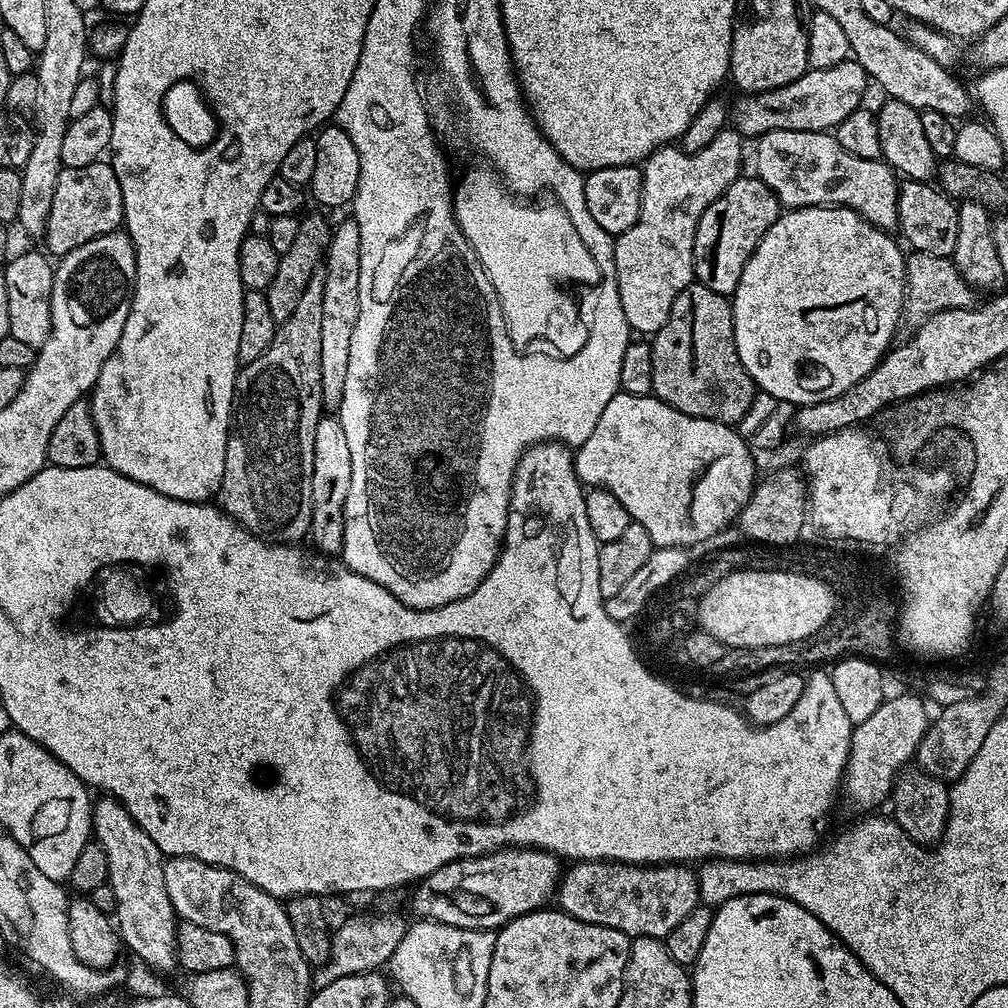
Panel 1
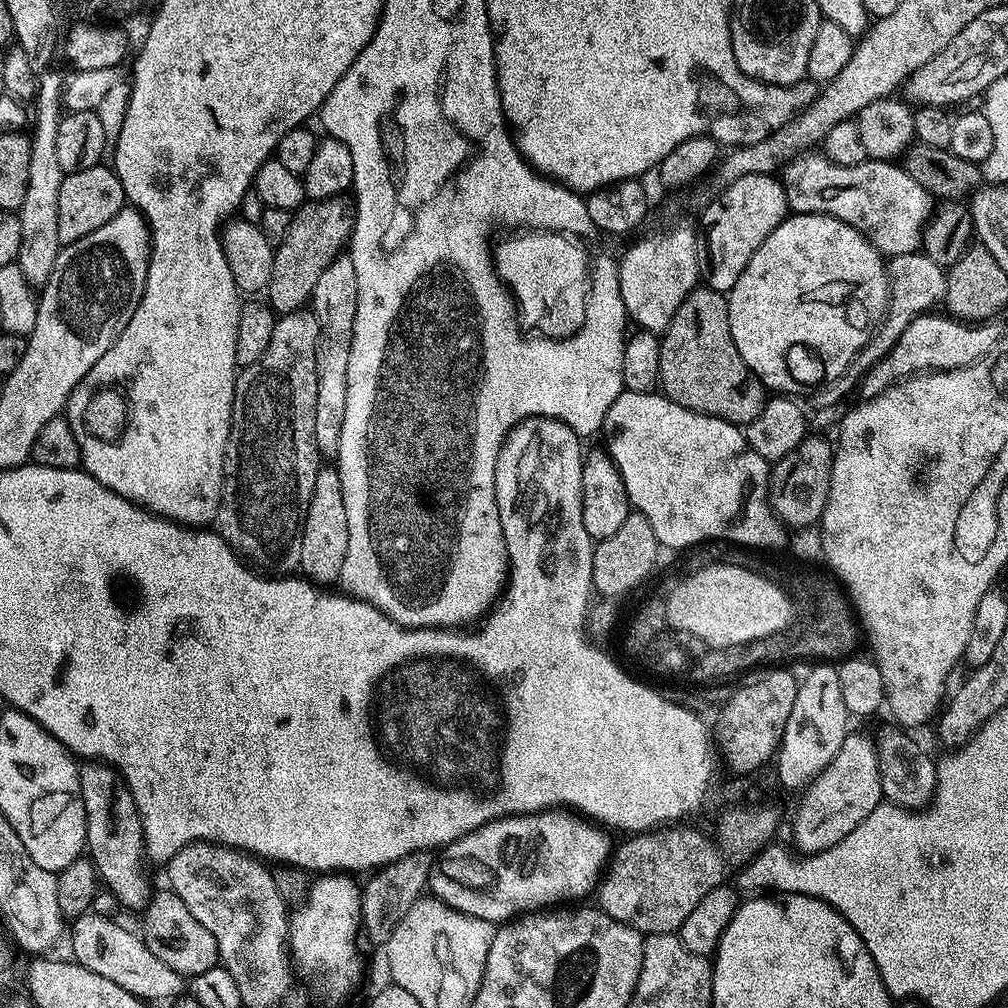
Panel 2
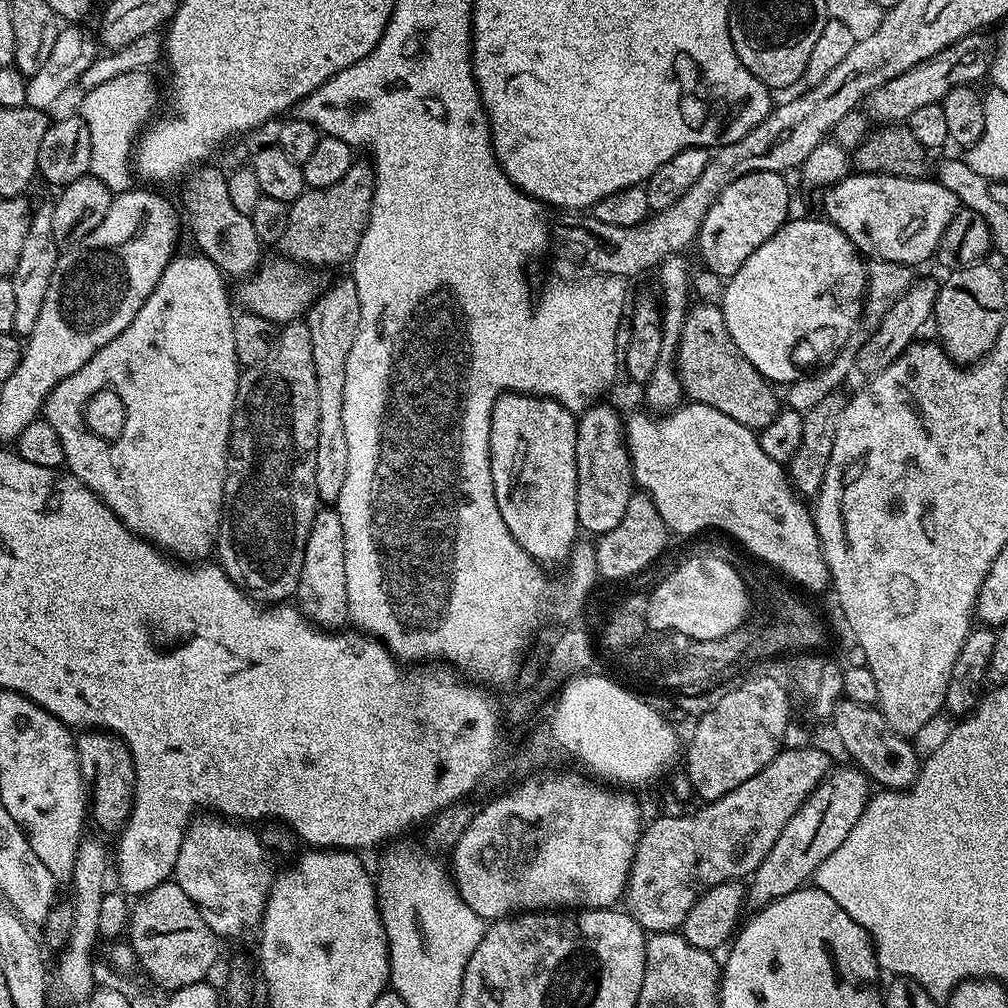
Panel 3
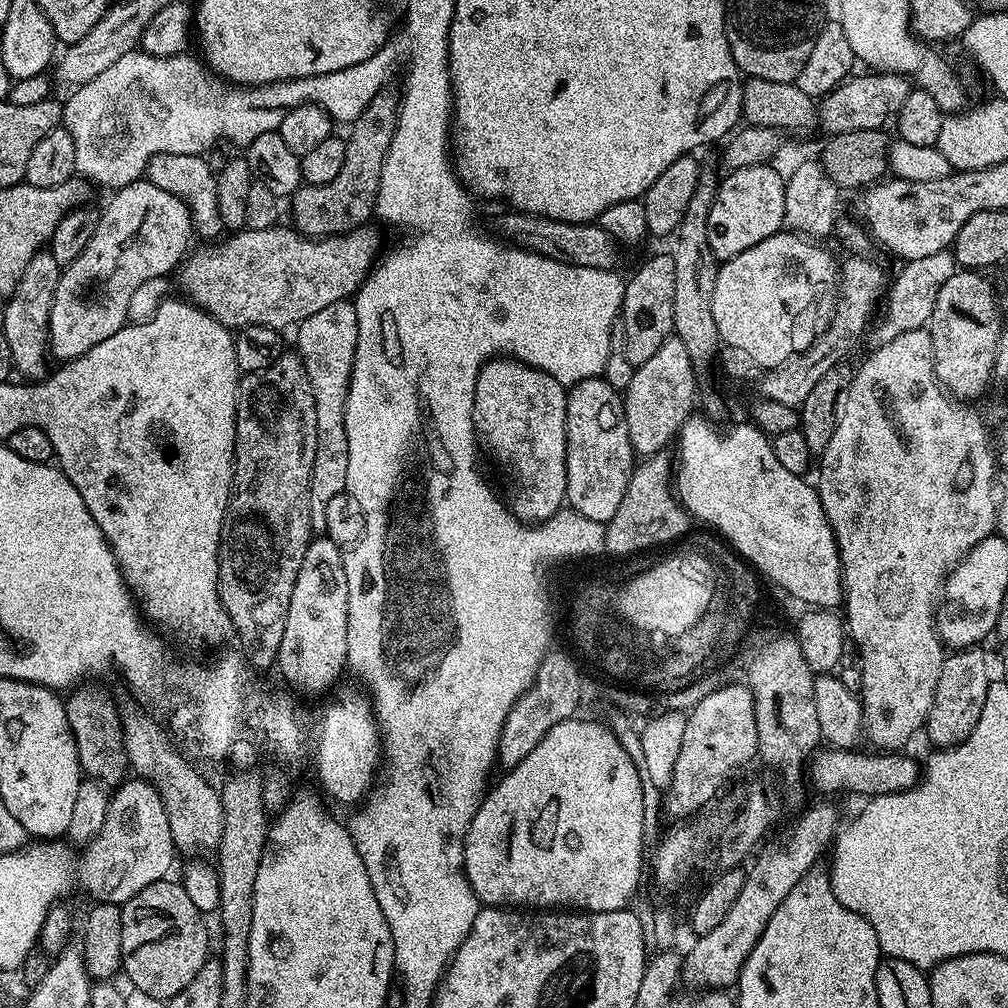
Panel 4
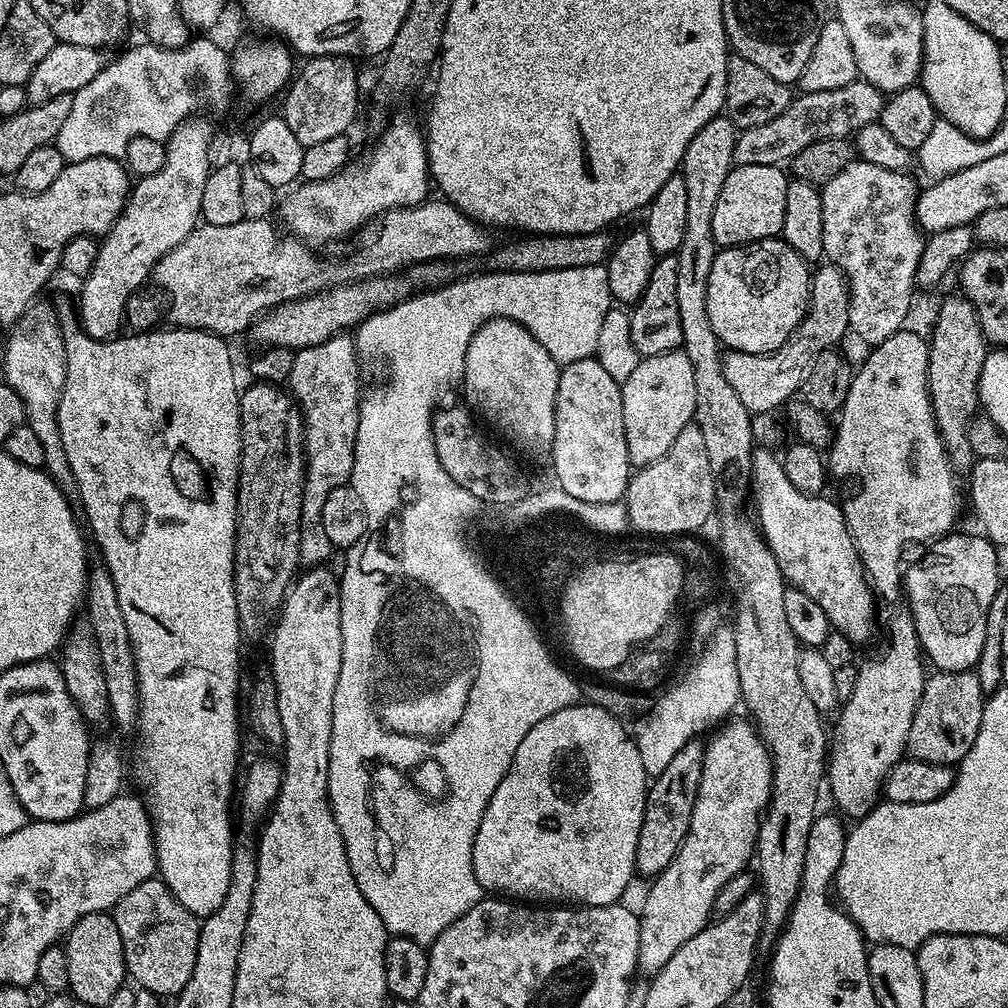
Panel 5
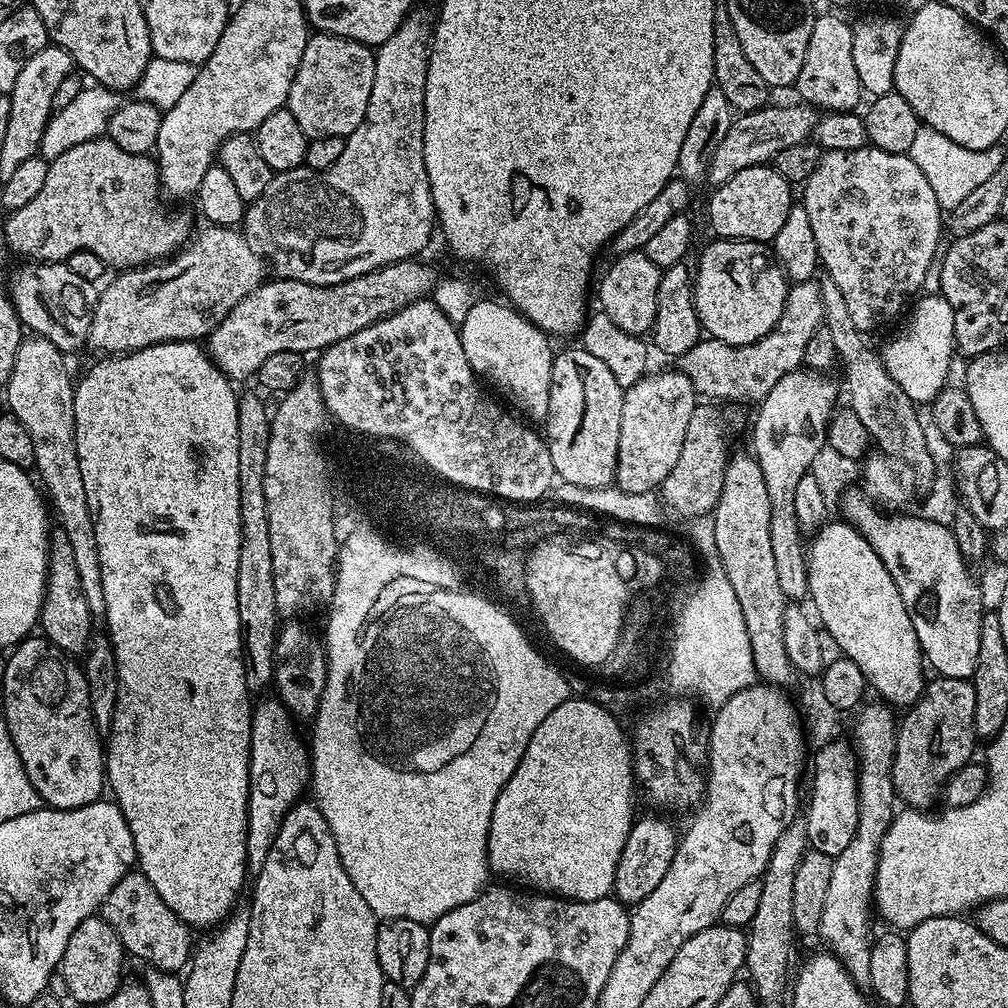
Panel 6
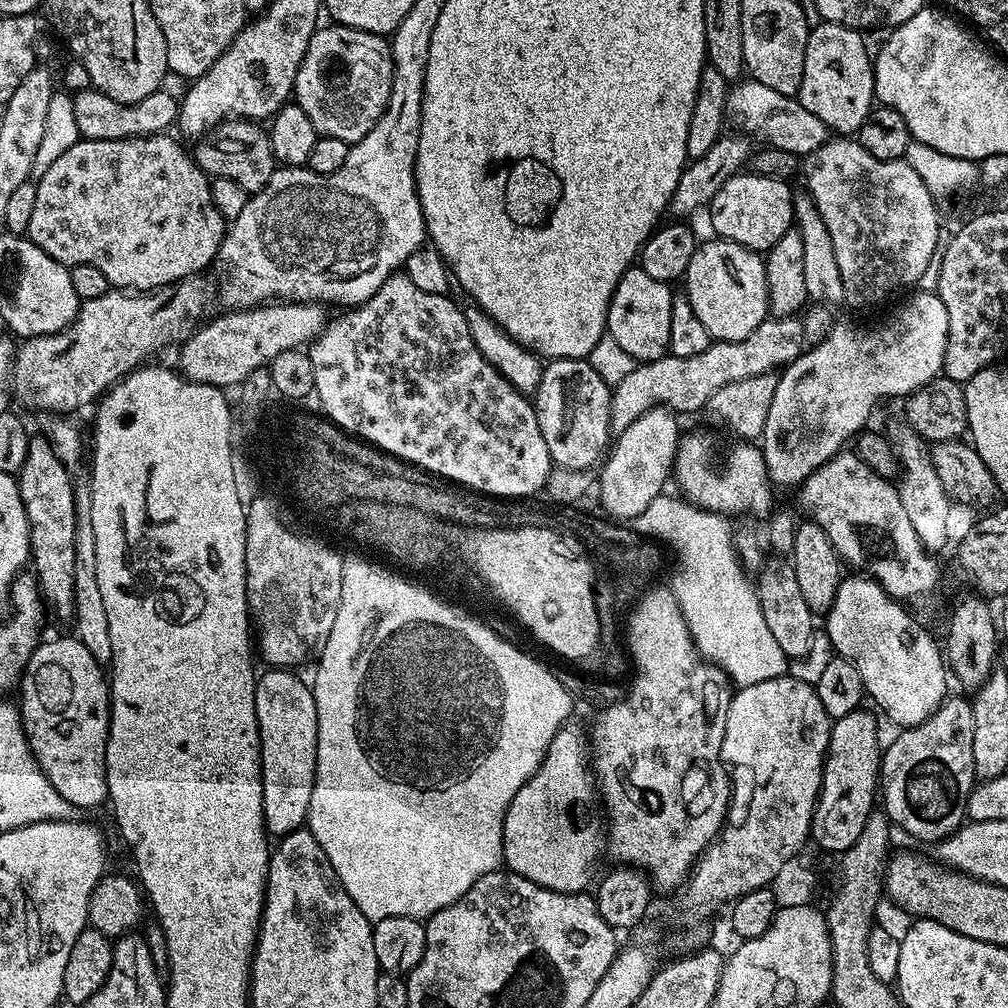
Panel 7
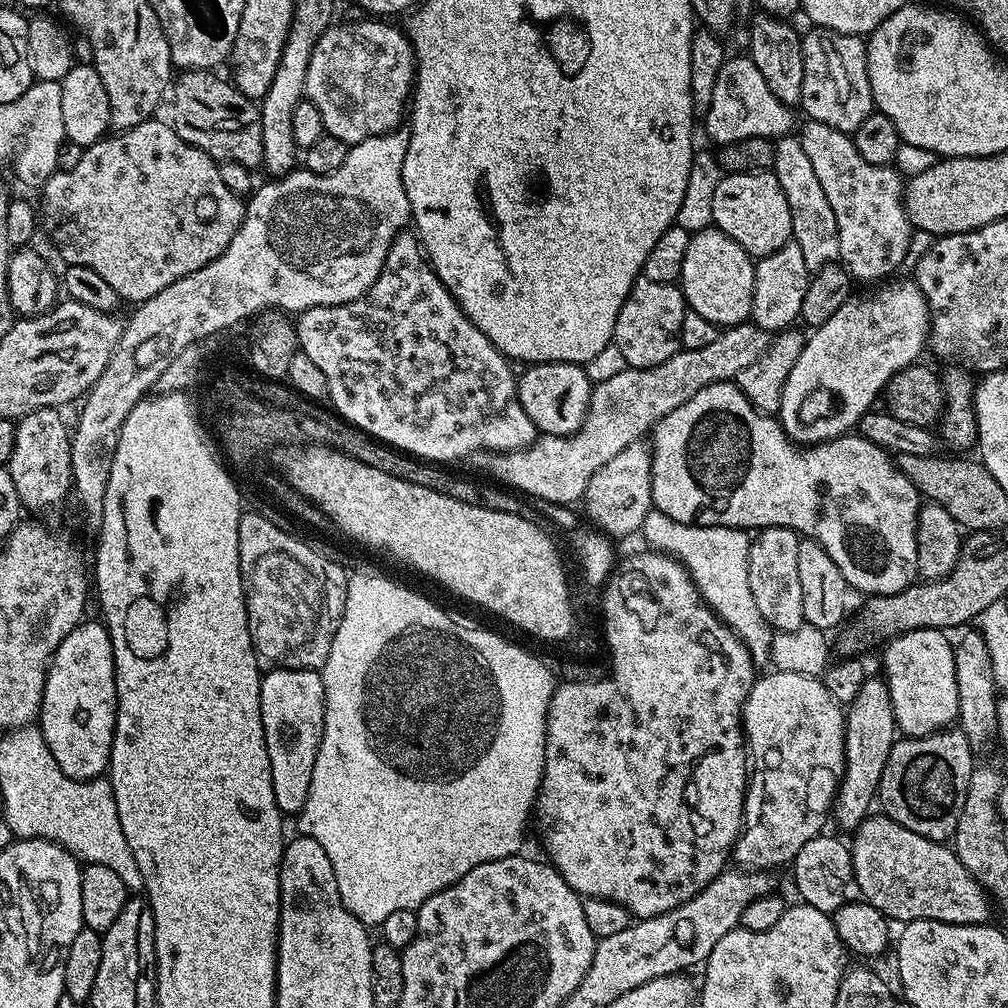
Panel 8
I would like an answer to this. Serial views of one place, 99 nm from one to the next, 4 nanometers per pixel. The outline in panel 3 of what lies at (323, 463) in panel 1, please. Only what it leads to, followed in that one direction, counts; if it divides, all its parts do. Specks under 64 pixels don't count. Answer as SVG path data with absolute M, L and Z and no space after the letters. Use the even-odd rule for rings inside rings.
M324 506L317 511L306 538L306 550L302 558L302 574L294 597L300 612L317 628L336 630L343 620L349 619L346 598L346 542L342 530L342 518L335 507Z

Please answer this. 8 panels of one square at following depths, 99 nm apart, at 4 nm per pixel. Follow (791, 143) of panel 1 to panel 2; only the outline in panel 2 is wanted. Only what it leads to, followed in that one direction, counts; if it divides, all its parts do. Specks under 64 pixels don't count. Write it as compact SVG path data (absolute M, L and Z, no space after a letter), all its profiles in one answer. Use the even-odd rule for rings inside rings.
M816 150L793 156L778 179L784 185L793 213L817 212L854 226L885 257L917 251L922 233L934 211L934 198L903 166L886 160L863 160L858 166L835 164Z

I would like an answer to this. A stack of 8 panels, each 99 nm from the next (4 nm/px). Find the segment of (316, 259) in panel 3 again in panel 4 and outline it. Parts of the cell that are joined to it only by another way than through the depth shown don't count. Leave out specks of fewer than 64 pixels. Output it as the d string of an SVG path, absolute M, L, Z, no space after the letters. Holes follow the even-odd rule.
M385 90L379 92L359 118L352 121L346 132L346 162L338 178L329 184L304 184L290 197L291 223L297 232L313 238L340 236L344 232L365 227L371 221L368 219L373 219L382 166L386 162L390 142L394 142L397 115L397 93Z

